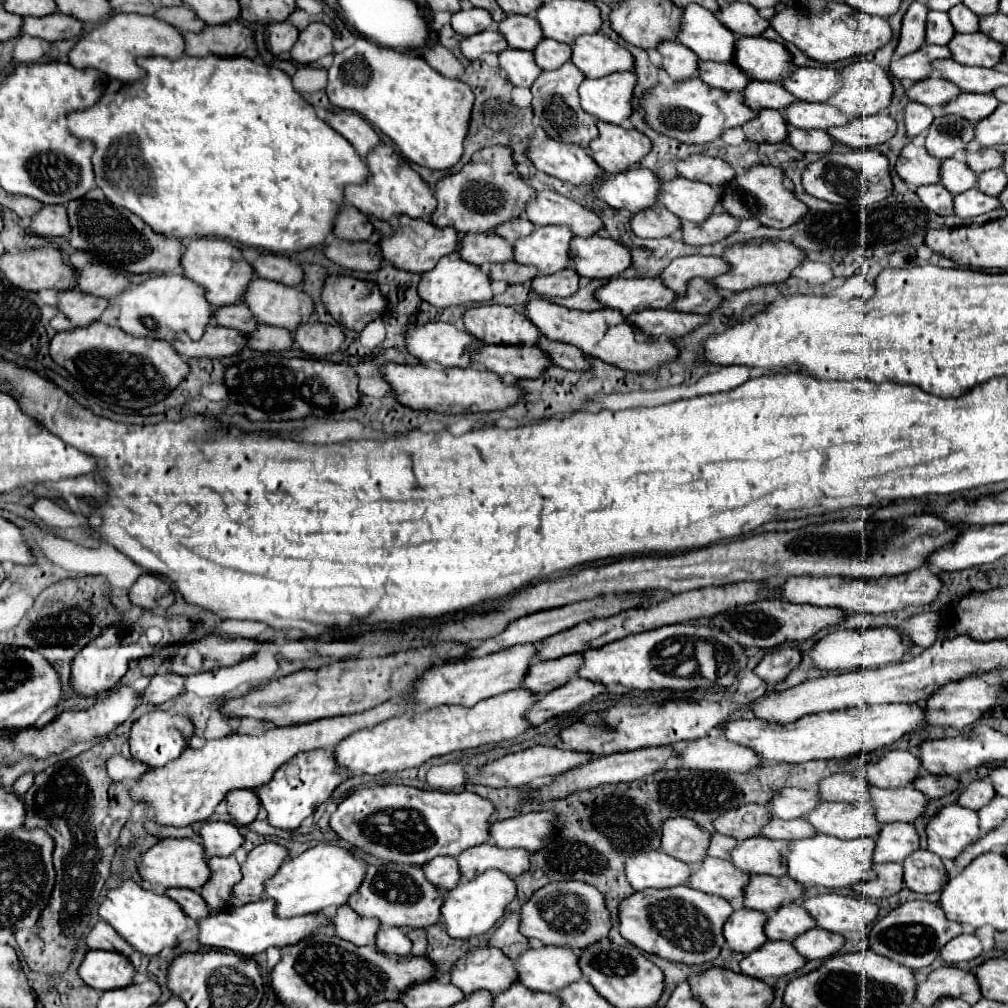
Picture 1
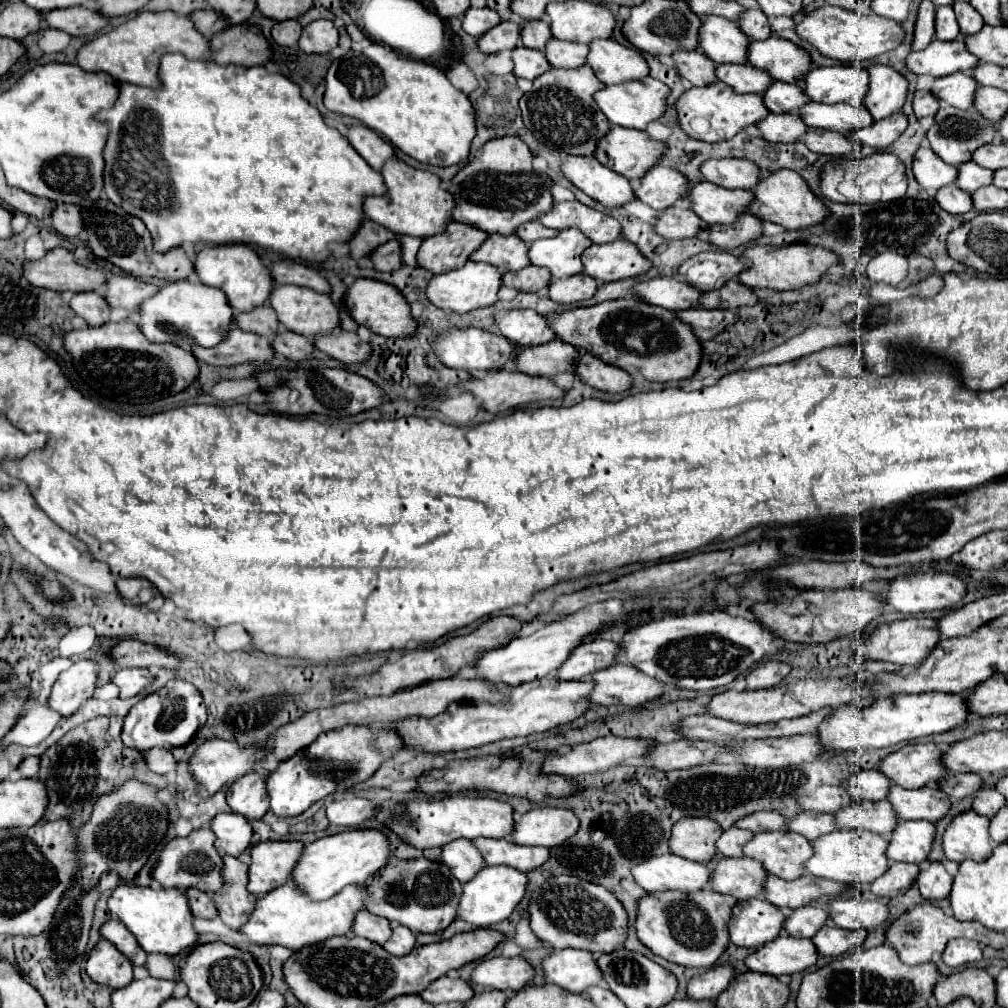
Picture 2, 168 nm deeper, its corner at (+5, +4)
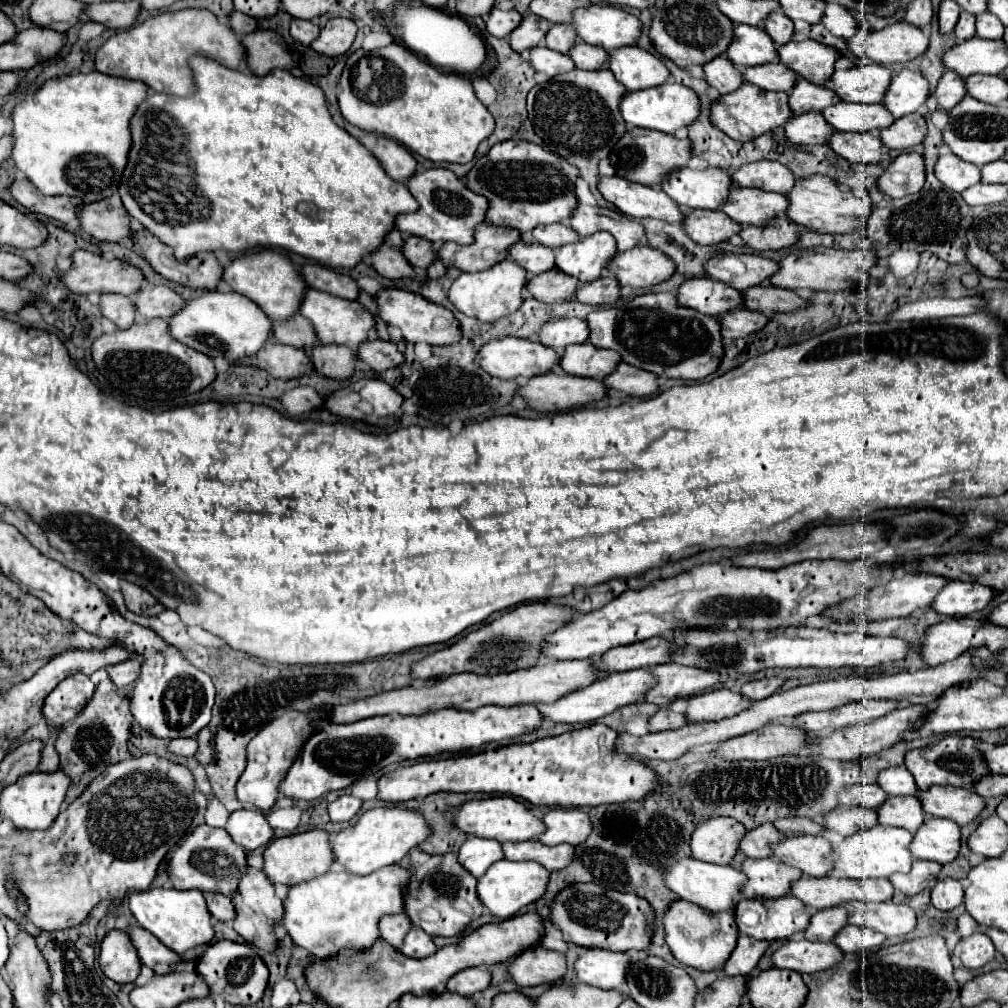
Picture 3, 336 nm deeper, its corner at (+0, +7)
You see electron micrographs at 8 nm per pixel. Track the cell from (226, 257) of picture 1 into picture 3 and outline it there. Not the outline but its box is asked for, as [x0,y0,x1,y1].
[223,249,307,321]

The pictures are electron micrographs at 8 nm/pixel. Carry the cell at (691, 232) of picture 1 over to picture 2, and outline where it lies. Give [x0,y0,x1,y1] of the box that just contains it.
[710,212,762,250]

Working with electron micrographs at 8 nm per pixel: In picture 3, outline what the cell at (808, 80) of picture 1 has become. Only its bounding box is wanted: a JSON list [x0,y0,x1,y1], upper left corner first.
[829,63,893,103]

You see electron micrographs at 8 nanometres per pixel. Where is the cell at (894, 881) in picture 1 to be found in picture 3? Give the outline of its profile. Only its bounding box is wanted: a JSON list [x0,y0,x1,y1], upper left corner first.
[889,861,941,895]

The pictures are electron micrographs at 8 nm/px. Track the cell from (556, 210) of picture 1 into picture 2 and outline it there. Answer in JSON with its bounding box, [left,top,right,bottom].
[538,202,620,244]

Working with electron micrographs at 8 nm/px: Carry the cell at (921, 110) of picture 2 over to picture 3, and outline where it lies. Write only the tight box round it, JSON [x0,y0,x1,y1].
[931,71,965,111]

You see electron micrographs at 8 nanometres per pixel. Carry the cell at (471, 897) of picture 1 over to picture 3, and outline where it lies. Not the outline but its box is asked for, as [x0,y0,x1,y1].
[477,859,549,919]

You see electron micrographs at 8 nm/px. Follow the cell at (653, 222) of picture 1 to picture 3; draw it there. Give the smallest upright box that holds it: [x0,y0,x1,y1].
[683,209,741,245]

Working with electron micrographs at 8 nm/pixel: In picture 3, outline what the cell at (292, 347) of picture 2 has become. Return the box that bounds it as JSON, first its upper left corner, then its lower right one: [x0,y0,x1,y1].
[311,345,355,379]

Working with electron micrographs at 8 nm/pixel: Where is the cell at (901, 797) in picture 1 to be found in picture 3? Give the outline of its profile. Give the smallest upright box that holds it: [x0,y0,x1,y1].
[917,787,985,825]

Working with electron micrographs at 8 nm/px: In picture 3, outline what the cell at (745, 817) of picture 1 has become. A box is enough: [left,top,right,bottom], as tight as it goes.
[773,817,823,835]

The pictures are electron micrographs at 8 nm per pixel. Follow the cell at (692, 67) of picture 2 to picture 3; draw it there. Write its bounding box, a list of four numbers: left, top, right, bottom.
[703,57,743,95]

